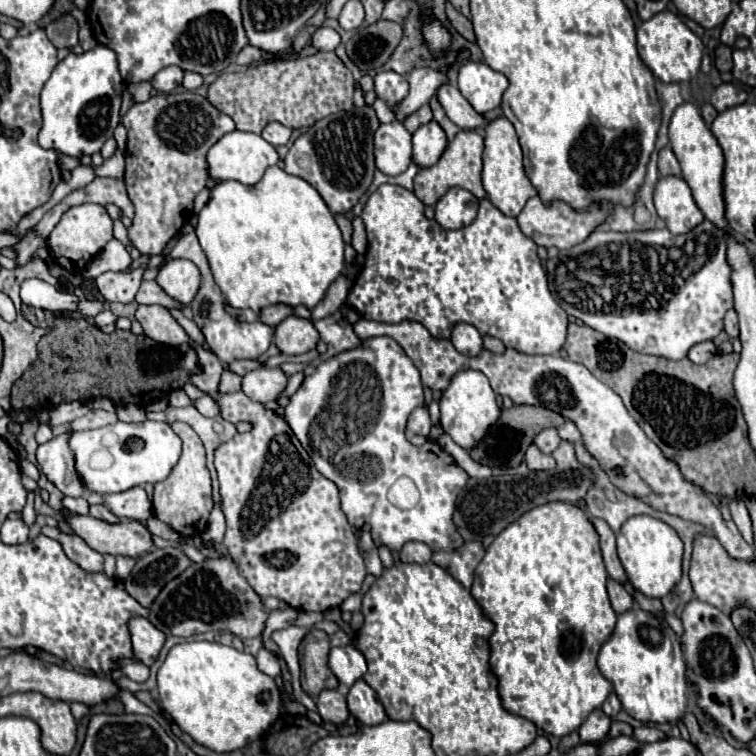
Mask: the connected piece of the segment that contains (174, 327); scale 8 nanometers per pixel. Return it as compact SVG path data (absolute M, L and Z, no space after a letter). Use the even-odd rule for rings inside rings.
M139 306L135 316L141 322L145 334L155 342L179 346L191 340L179 322L171 316L171 312L163 306Z

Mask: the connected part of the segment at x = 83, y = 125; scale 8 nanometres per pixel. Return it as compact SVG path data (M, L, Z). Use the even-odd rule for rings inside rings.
M97 44L95 48L81 54L71 52L55 66L43 86L43 128L39 132L39 144L43 148L53 148L77 158L99 152L119 124L123 90L125 82L119 74L117 54L111 48Z

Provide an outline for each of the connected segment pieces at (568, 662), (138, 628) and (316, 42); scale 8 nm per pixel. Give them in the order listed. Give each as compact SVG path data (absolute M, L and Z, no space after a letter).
M549 502L549 504L537 506L535 510L529 510L527 514L523 514L517 522L507 526L493 540L493 544L487 548L487 552L485 552L485 556L479 562L475 572L477 572L477 578L481 580L481 586L473 586L475 588L473 596L483 610L483 616L489 618L495 624L495 632L489 638L489 646L491 646L489 666L491 666L491 672L495 674L495 678L499 682L497 690L499 690L499 698L503 702L503 708L511 714L517 714L521 718L531 720L537 728L541 728L547 734L565 736L565 734L575 732L583 724L583 720L589 716L591 710L601 708L601 704L605 702L605 698L613 690L611 682L597 668L597 654L599 654L601 644L611 636L611 630L615 628L615 622L617 622L617 614L611 610L611 604L609 604L609 598L607 598L607 588L605 588L607 570L603 566L603 556L601 556L601 550L599 550L599 536L595 534L595 528L591 526L587 512L583 512L575 504L565 504L565 502Z
M131 616L127 620L127 630L131 634L133 658L145 666L151 666L159 656L165 634L159 634L159 630L155 630L155 626L151 626L151 622L147 622L143 616Z
M321 26L321 28L313 34L313 38L311 38L311 44L313 44L317 50L321 50L321 52L331 52L331 50L335 50L339 42L341 42L339 34L337 34L333 28L327 28L327 26Z

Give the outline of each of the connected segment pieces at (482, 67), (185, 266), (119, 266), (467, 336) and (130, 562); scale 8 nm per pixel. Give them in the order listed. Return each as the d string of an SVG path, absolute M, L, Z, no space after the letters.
M467 62L459 68L459 90L469 100L469 104L475 108L475 112L479 112L479 114L499 108L501 96L507 90L507 86L509 86L507 78L501 72L491 70L485 62Z
M167 260L157 274L157 282L171 298L189 304L201 286L201 272L191 260Z
M109 242L101 254L95 256L93 264L87 266L85 270L85 278L97 278L99 274L107 272L107 270L127 270L131 266L131 256L125 250L125 246L121 242Z
M457 324L453 328L451 342L465 356L479 356L483 352L483 336L471 324Z
M117 556L117 572L115 572L115 578L117 578L117 580L127 578L127 574L131 572L131 566L135 566L135 562L137 562L137 558Z

